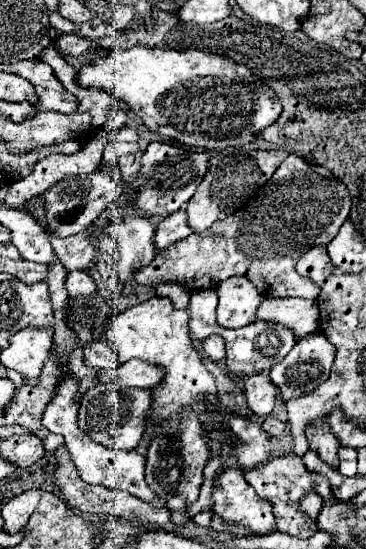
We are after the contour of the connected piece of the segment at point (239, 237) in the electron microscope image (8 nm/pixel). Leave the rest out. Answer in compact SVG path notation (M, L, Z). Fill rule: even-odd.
M290 154L274 172L274 176L258 190L258 194L240 208L240 212L234 212L232 216L218 220L212 224L210 230L202 234L190 234L188 238L168 246L164 252L160 252L152 264L136 270L134 280L140 286L154 288L160 282L166 284L180 284L188 292L196 290L208 290L216 288L220 282L228 280L230 276L246 276L262 296L274 296L274 298L284 298L284 296L298 296L298 298L316 298L320 294L320 288L310 280L300 276L294 266L302 254L306 254L312 246L318 244L330 244L332 238L338 234L340 226L348 220L350 214L350 194L346 186L332 176L330 170L322 166L312 166L306 160L302 160L296 154Z

